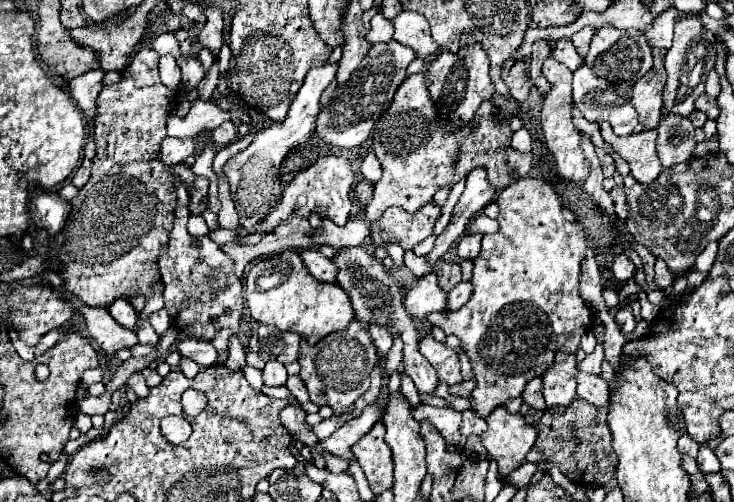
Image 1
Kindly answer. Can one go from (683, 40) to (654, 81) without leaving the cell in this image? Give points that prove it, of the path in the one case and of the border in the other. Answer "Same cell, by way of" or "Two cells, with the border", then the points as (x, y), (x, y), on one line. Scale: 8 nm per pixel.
Two cells, with the border (664, 113), (662, 111), (663, 94), (666, 80), (664, 57), (666, 56), (667, 50)

